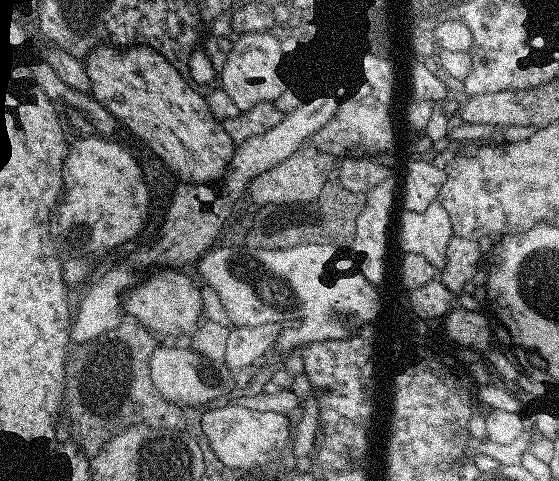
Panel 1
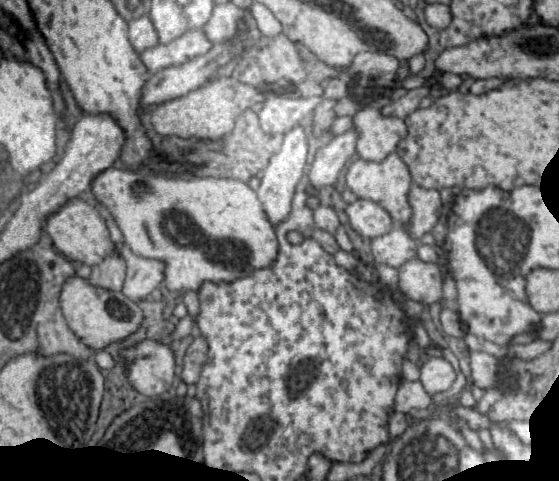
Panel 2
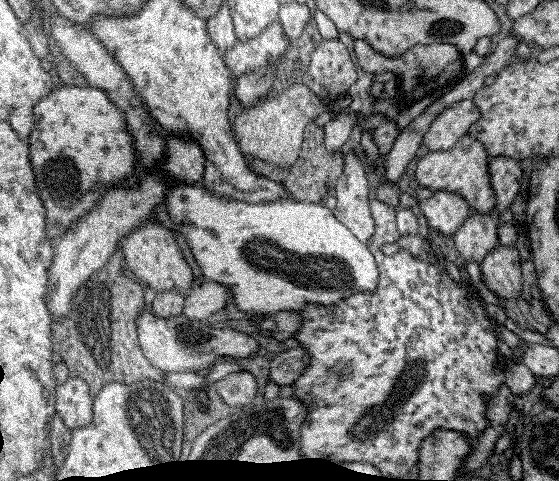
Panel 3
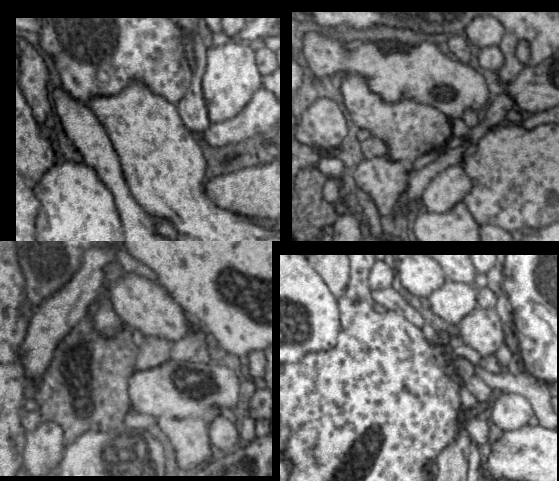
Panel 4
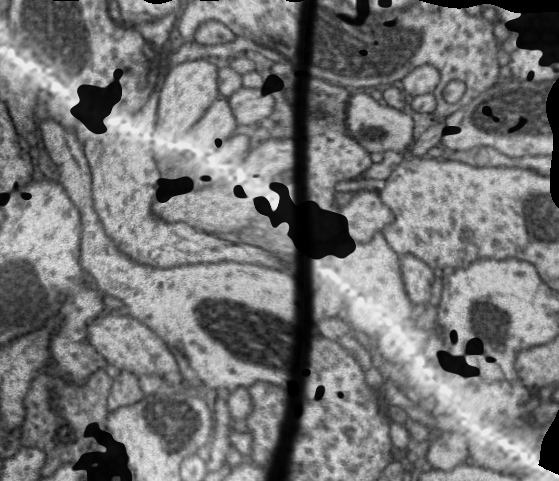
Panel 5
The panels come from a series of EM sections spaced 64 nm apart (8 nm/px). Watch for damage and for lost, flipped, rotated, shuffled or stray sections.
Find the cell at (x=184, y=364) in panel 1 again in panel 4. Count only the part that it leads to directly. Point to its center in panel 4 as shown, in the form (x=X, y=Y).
(x=186, y=397)

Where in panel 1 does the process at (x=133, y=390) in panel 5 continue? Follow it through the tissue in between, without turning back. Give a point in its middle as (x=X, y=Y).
(x=209, y=342)

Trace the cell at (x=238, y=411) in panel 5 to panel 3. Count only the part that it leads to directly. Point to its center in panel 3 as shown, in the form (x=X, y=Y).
(x=288, y=326)

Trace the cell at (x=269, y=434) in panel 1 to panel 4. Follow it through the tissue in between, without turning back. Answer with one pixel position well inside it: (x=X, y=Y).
(x=224, y=435)

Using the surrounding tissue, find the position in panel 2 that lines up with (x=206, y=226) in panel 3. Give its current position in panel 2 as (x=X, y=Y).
(x=128, y=202)

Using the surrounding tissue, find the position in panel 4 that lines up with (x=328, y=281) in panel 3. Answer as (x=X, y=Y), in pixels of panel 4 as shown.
(x=287, y=332)

